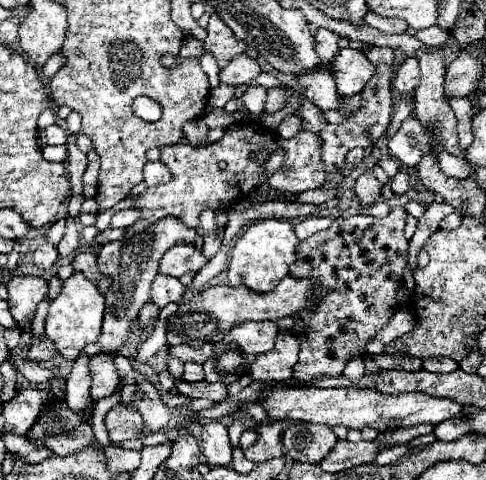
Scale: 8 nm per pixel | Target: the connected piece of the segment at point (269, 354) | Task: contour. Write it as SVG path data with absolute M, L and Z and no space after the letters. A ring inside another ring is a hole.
M278 333L274 349L260 353L250 367L250 375L256 381L288 381L292 379L292 367L298 363L298 341L290 333Z

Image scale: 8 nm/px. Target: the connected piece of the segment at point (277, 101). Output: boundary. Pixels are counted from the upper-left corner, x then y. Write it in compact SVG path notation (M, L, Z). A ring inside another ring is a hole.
M278 87L274 89L268 89L268 97L266 97L266 111L268 113L274 113L278 111L280 107L284 107L284 101L286 101L286 93Z

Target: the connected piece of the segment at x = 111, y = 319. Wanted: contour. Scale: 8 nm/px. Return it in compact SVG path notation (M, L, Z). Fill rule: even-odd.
M174 215L164 217L160 221L156 221L152 227L148 227L144 233L134 235L132 239L124 239L120 241L110 241L102 247L100 255L98 255L98 267L102 271L102 275L112 277L112 287L108 291L104 291L104 299L106 299L106 311L104 311L104 325L102 325L102 335L100 341L86 345L86 355L94 357L100 353L106 355L116 355L130 333L132 321L136 321L138 311L144 307L144 303L148 301L148 293L150 293L150 285L154 281L154 275L158 273L158 263L160 257L172 247L172 243L176 241L188 241L194 243L196 231L182 225Z

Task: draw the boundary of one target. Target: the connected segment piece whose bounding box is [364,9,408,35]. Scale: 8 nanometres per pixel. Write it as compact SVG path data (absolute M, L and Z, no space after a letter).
M368 9L368 13L366 13L364 19L366 19L368 25L376 27L378 31L392 33L392 35L402 35L402 33L406 33L406 29L408 29L408 23L404 23L402 19L386 19L386 17L380 17L380 15L372 13L370 9Z

